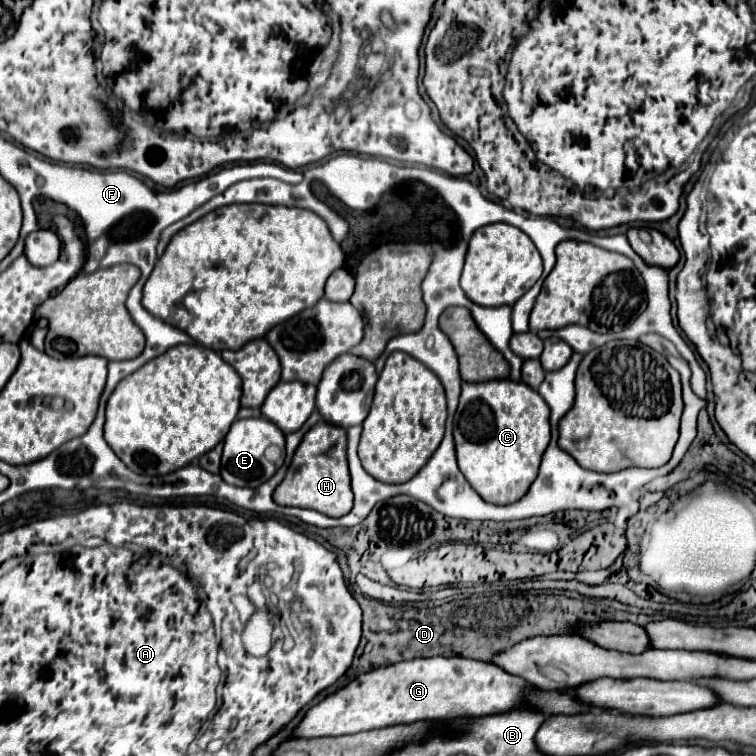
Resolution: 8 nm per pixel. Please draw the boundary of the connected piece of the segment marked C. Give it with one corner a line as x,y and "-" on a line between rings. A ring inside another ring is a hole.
511,379
463,383
453,435
465,479
487,503
509,505
529,491
539,473
541,457
551,439
549,405
535,389

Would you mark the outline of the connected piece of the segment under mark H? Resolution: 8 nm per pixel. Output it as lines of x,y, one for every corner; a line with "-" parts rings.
319,421
305,433
301,445
297,447
293,461
287,469
285,479
273,491
273,499
279,505
315,509
327,517
343,517
353,507
353,491
347,469
347,435
345,429

